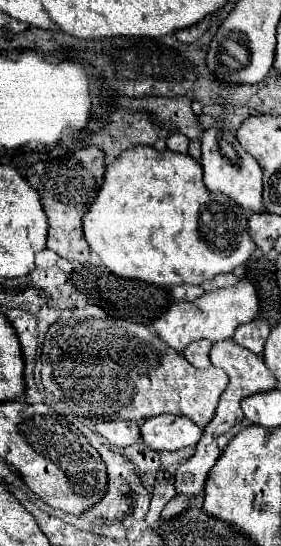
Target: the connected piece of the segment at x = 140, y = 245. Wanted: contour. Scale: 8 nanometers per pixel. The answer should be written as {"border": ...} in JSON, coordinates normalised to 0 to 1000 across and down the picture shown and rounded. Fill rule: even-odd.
{"border":[[[477,267],[448,278],[434,278],[406,297],[391,297],[377,304],[356,352],[349,352],[342,366],[327,370],[327,377],[313,381],[313,388],[299,392],[292,410],[299,410],[299,436],[320,451],[320,458],[335,465],[349,465],[349,473],[363,476],[363,487],[377,487],[399,502],[413,502],[427,509],[477,509],[477,513],[505,513],[527,520],[562,520],[562,524],[633,524],[633,520],[719,520],[733,513],[754,513],[783,498],[826,498],[840,487],[868,484],[911,454],[883,429],[875,403],[883,403],[875,388],[854,377],[833,377],[833,370],[819,370],[819,363],[804,363],[790,355],[747,355],[733,348],[733,341],[719,333],[719,304],[669,282],[641,282],[641,278],[612,278],[612,275],[562,278],[541,267]]]}

